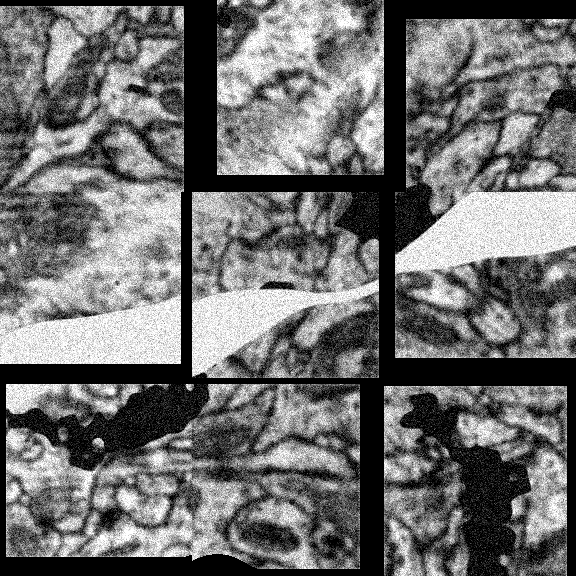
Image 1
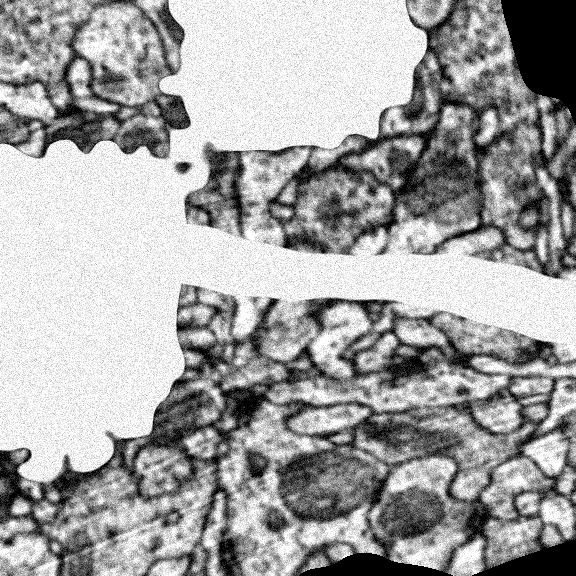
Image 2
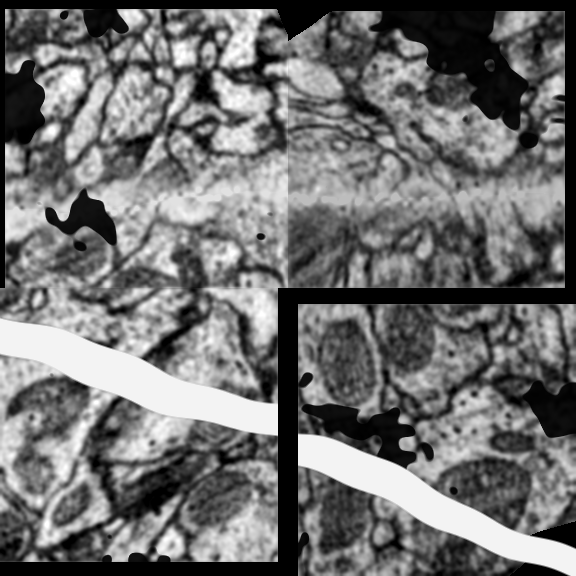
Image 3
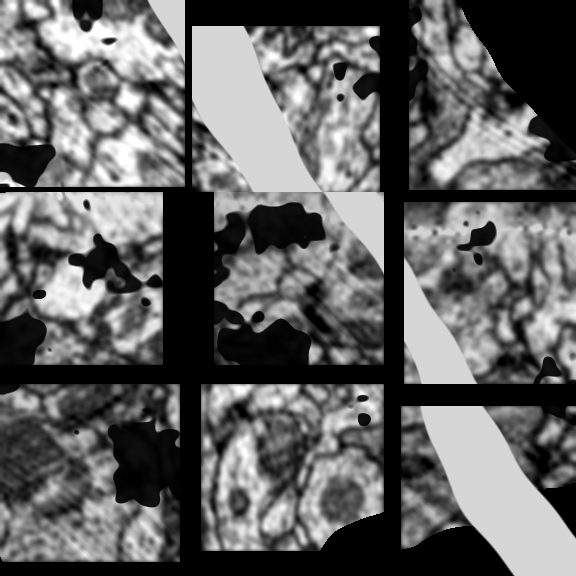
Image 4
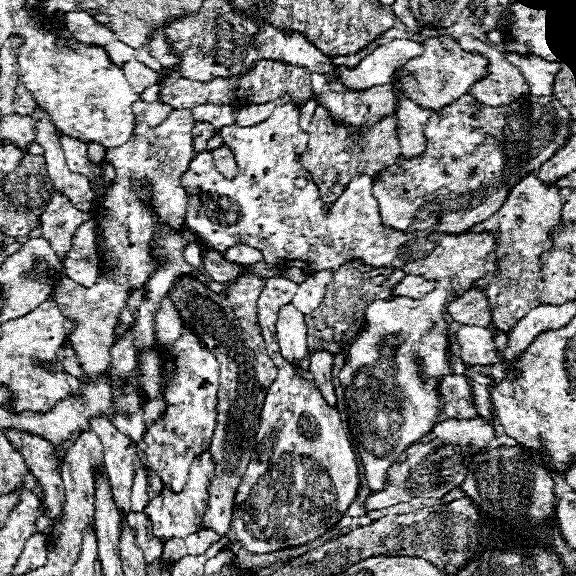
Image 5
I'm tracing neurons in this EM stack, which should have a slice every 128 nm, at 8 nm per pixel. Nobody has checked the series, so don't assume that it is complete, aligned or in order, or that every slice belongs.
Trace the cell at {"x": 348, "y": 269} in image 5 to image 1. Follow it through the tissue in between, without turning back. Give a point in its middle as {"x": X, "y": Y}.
{"x": 233, "y": 135}

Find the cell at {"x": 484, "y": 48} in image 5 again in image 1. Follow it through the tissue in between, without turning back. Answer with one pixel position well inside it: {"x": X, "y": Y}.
{"x": 504, "y": 46}

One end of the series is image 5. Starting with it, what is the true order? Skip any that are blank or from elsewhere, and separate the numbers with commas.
5, 1, 4, 3, 2

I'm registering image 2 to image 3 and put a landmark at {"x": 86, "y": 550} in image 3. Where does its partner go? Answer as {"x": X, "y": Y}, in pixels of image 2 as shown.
{"x": 15, "y": 128}

